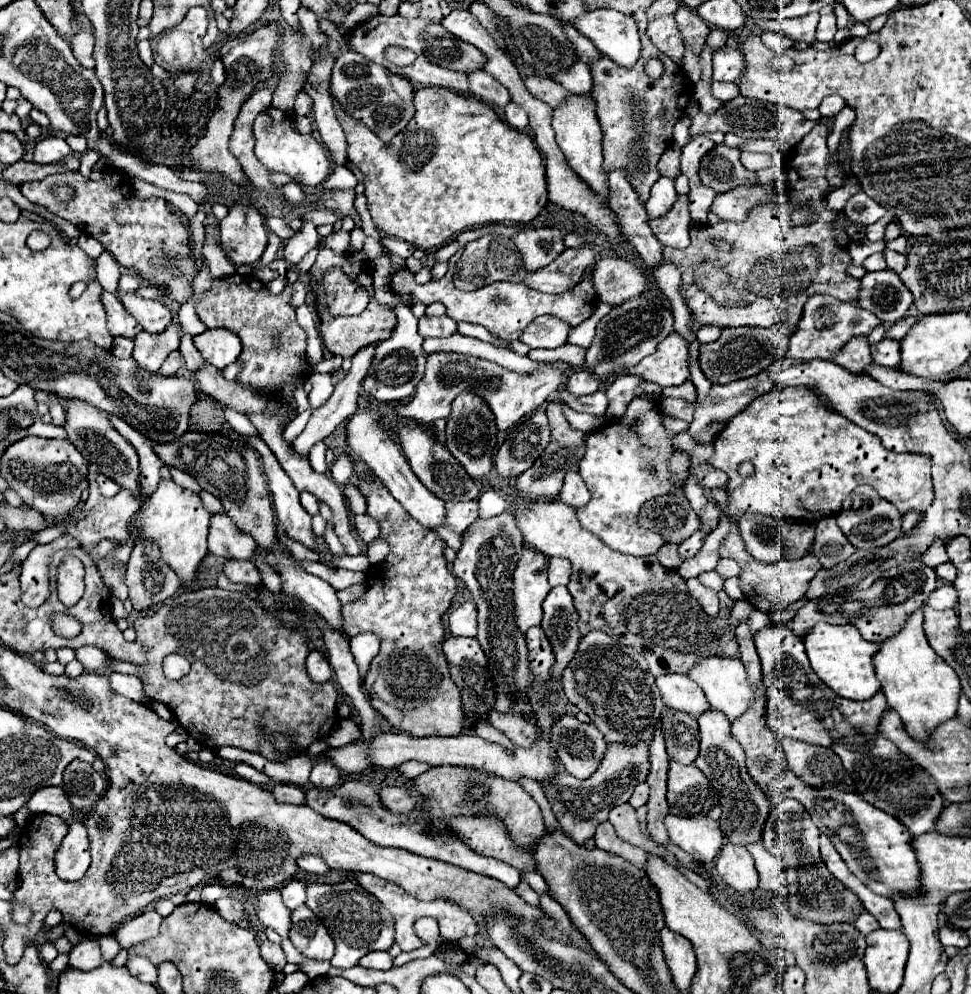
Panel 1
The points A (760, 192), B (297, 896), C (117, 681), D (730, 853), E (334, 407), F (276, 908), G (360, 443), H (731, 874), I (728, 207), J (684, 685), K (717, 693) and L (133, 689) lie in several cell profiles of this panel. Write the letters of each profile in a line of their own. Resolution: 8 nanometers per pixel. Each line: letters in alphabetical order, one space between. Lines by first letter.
A I
B
C L
D H
E
F
G
J
K

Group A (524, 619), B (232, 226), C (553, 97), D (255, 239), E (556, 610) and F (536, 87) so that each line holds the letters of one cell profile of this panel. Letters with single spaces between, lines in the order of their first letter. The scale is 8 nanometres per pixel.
A
B D
C F
E

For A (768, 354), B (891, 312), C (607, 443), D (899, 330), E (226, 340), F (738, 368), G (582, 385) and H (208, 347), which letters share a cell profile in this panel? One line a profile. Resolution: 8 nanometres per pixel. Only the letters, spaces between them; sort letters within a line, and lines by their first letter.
A F
B
C
D
E H
G

